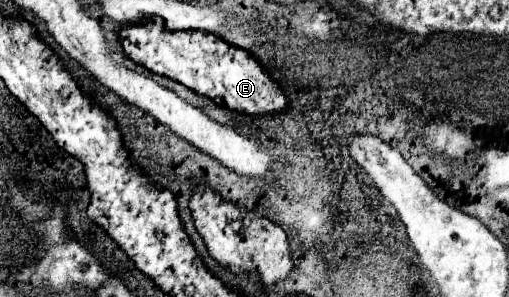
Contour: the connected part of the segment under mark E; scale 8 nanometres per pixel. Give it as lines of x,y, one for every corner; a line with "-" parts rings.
155,18
151,24
145,22
145,26
123,26
119,36
129,60
153,74
181,82
219,106
245,114
269,114
281,112
287,104
283,90
269,78
269,74
265,74
257,60
253,60
245,50
231,46
213,34
205,34
201,30
171,32
161,26
161,18

